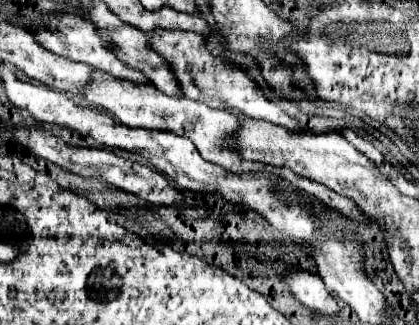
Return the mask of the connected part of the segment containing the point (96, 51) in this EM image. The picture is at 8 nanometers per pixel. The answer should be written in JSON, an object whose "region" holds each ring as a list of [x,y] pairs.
{"region":[[[51,16],[51,30],[41,30],[35,34],[35,38],[51,52],[61,54],[69,60],[77,60],[77,62],[87,62],[91,64],[95,70],[117,76],[119,80],[129,80],[135,84],[149,84],[143,74],[139,74],[139,70],[131,70],[131,66],[127,66],[125,62],[119,62],[119,58],[115,58],[115,52],[107,46],[107,42],[103,42],[103,38],[97,34],[97,26],[89,20],[77,18],[77,16]]]}

